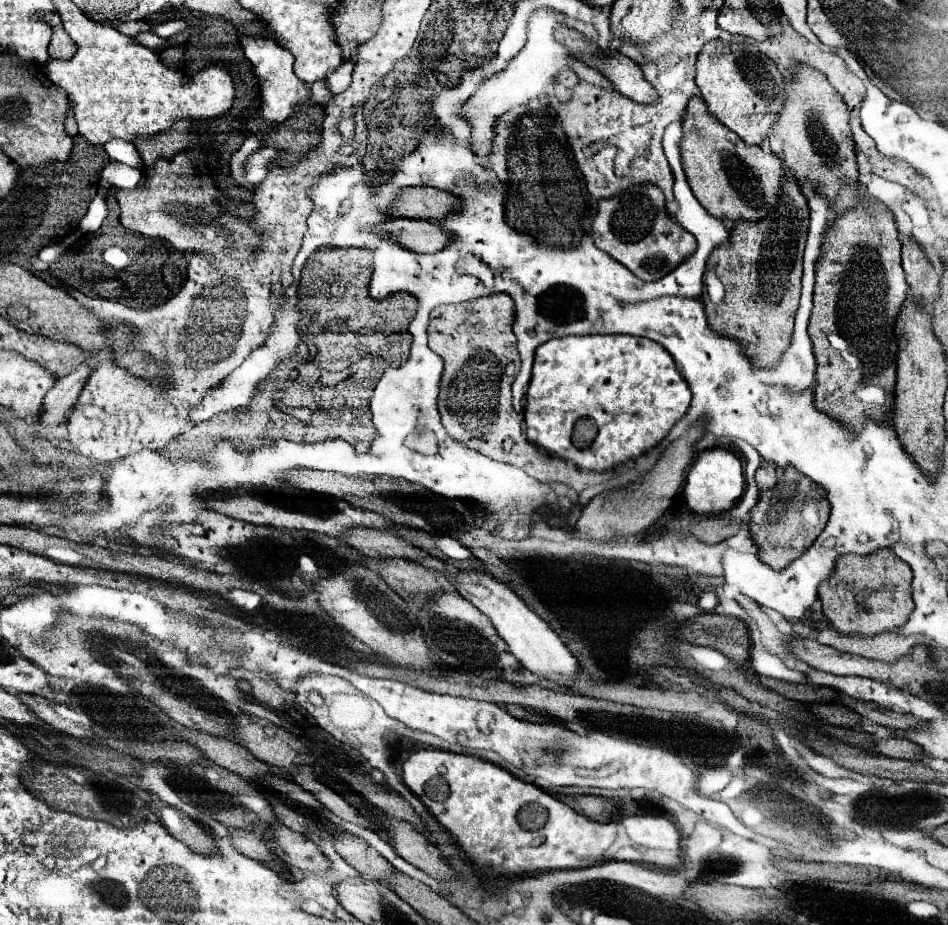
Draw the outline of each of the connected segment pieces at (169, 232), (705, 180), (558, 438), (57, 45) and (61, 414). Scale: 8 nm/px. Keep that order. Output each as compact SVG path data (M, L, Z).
M192 149L192 151L180 151L178 155L158 159L152 167L143 168L144 177L134 189L116 189L114 197L122 209L122 225L130 231L142 233L146 237L160 237L172 243L178 251L198 251L198 253L212 253L212 257L224 257L234 255L238 259L246 259L256 247L258 237L252 229L248 229L242 219L232 217L230 213L224 213L218 207L218 189L212 185L212 179L206 169L206 153Z
M694 95L686 107L682 129L680 155L696 199L712 215L722 219L762 219L762 203L774 205L780 193L784 167L778 157L758 145L746 145L708 111L708 105L704 105L704 99L698 95Z
M582 335L582 337L562 337L562 339L550 339L544 345L540 345L536 349L536 357L534 357L534 369L532 369L532 381L526 393L526 409L524 409L524 421L526 421L526 435L532 443L540 445L542 449L572 461L576 467L580 469L590 469L590 471L606 471L618 463L624 463L632 457L642 455L644 451L648 451L650 447L654 447L656 443L660 443L668 431L672 429L672 425L686 413L688 405L690 405L692 393L686 385L686 381L682 379L682 375L676 369L676 363L672 359L672 355L658 343L654 343L652 339L646 337L634 337L634 335Z
M54 27L52 29L52 39L50 39L50 45L48 45L48 55L52 59L70 59L74 55L74 41L70 41L70 35L62 29L62 27Z
M84 363L70 375L60 377L56 381L56 385L46 393L44 397L44 407L42 407L42 419L48 425L56 425L60 423L64 417L68 417L68 409L72 409L72 405L78 399L78 393L82 391L82 385L86 385L88 371L84 369Z

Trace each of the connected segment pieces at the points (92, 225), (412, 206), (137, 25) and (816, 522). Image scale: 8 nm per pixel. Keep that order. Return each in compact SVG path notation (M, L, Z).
M98 193L98 195L94 197L94 201L90 203L90 207L88 207L88 213L86 213L86 215L82 217L82 221L80 221L80 231L82 231L82 233L98 231L106 215L108 215L106 199Z
M406 187L398 195L398 201L390 209L392 217L408 219L430 219L438 221L448 211L456 209L458 201L452 193L434 187Z
M122 21L116 25L116 31L124 35L136 35L138 31L150 31L150 25L144 21Z
M784 469L782 481L772 489L762 491L750 515L750 535L760 547L760 559L774 569L782 569L800 557L822 533L830 515L830 503L826 501L826 493L822 493L820 485L814 485L810 477L798 473L798 469Z

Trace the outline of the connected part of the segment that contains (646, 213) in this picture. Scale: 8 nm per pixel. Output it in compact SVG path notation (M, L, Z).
M632 185L610 199L598 201L598 213L590 227L594 245L628 267L642 281L658 281L674 271L696 251L696 239L666 213L664 193L658 185Z

